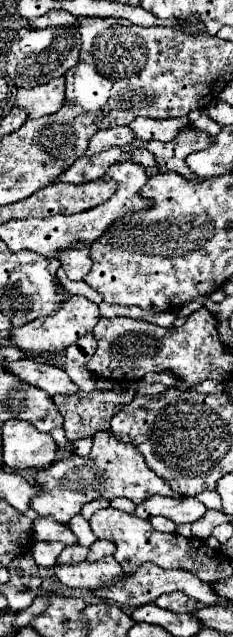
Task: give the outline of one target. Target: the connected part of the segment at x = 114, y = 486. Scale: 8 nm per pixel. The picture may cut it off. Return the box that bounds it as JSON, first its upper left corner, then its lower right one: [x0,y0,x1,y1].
[30,431,178,523]

